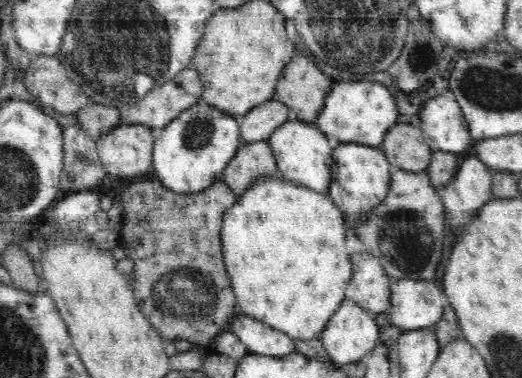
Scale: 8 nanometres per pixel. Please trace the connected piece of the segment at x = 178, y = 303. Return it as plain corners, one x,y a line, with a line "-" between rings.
222,178
204,190
183,195
172,192
160,179
144,180
132,184
117,197
122,202
119,246
127,250
127,256
134,263
134,274
130,286
134,288
136,302
144,317
152,323
161,338
188,340
194,345
206,346
210,339
225,331
229,322
239,315
237,299
230,288
230,278
222,262
221,226
223,214
238,199
234,191

